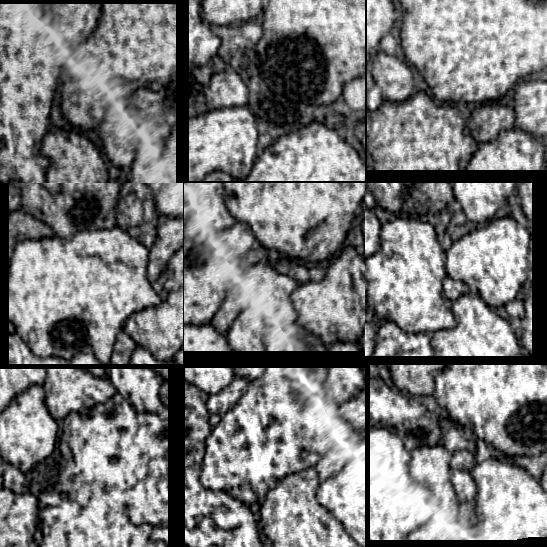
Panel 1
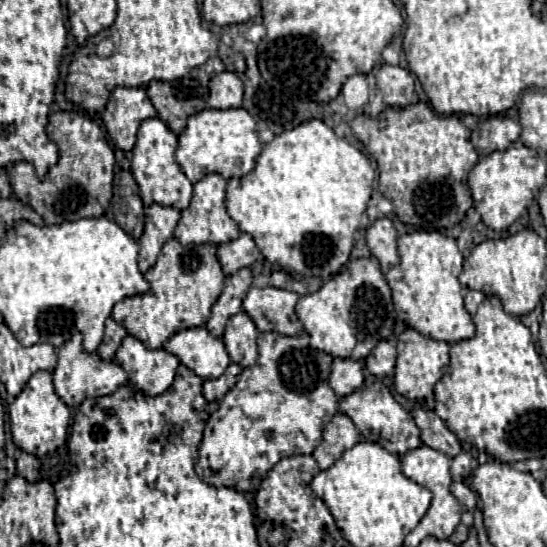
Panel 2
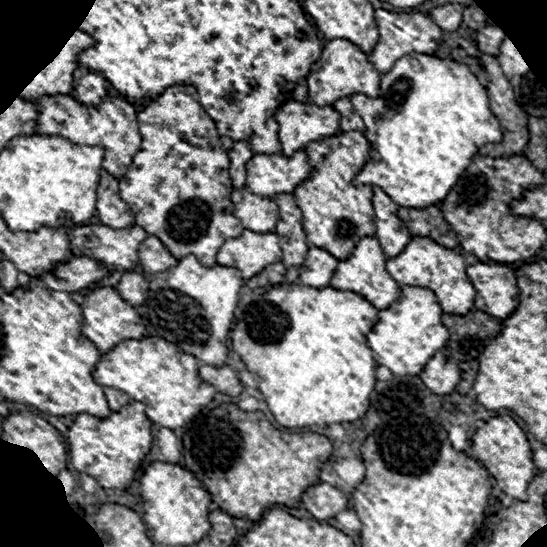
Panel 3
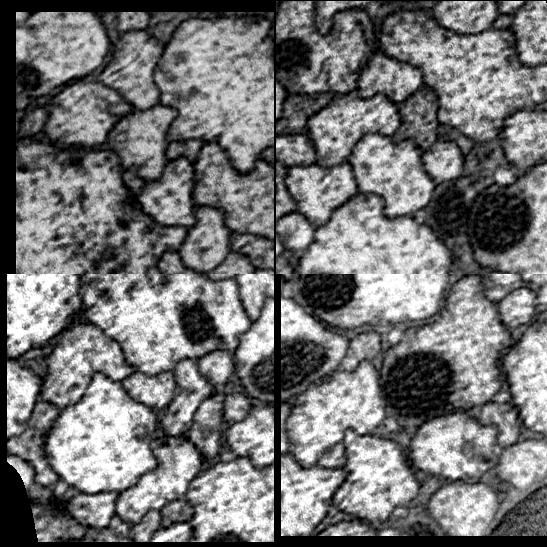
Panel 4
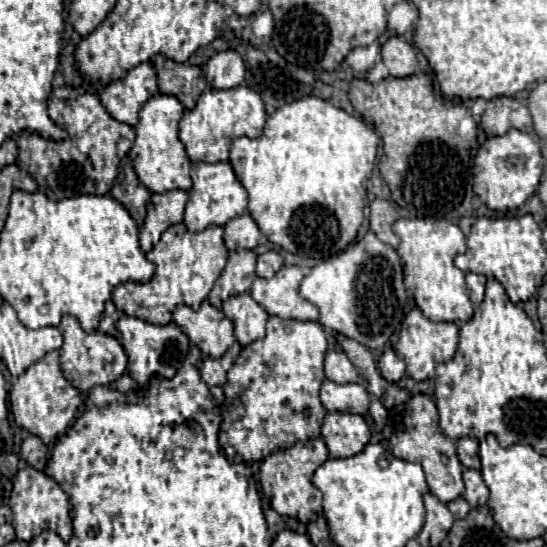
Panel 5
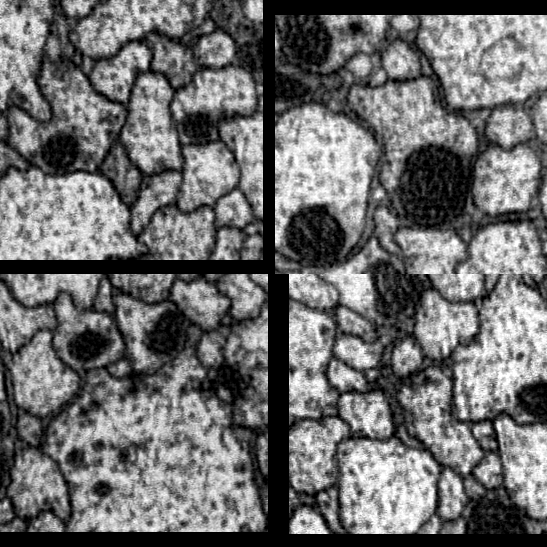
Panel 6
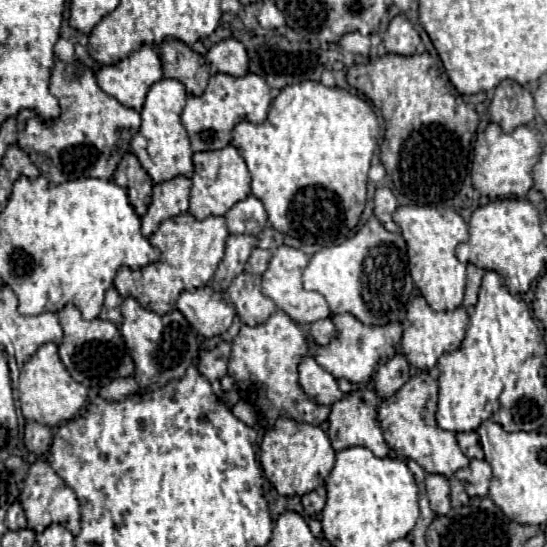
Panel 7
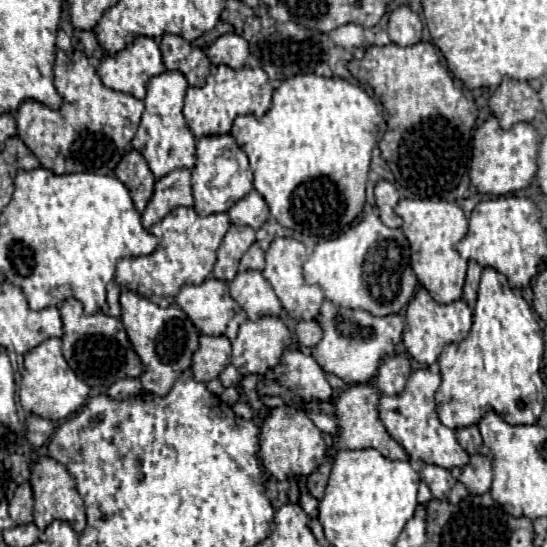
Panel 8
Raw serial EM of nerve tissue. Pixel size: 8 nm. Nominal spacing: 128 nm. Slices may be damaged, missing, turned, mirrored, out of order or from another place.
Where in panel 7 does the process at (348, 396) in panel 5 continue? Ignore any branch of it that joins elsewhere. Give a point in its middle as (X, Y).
(318, 385)

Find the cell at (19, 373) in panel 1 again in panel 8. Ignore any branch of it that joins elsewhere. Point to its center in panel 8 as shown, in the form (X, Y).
(6, 319)

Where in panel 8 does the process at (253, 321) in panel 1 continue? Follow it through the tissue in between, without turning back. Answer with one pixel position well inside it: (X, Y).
(252, 290)

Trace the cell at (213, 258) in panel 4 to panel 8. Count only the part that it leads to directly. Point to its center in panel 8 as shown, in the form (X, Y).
(210, 307)

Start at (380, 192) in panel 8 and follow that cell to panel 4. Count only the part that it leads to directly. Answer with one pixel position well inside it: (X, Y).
(365, 346)

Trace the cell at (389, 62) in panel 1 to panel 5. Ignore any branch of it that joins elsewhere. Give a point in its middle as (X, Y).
(400, 58)

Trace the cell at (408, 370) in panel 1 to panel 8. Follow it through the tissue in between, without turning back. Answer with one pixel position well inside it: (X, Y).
(430, 326)

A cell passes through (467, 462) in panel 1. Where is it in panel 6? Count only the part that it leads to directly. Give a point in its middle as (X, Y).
(483, 432)

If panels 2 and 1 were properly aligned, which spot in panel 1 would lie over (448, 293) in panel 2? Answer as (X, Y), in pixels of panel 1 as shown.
(429, 279)

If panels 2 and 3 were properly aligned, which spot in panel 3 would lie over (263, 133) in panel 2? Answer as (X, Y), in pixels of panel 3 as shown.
(380, 366)

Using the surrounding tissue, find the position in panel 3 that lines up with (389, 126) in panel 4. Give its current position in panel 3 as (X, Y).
(456, 315)

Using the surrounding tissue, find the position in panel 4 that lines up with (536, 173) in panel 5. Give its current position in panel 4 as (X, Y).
(465, 474)

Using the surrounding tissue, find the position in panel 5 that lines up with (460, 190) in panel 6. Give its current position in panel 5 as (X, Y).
(459, 176)

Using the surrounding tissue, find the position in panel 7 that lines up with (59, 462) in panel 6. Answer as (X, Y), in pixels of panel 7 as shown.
(65, 478)

